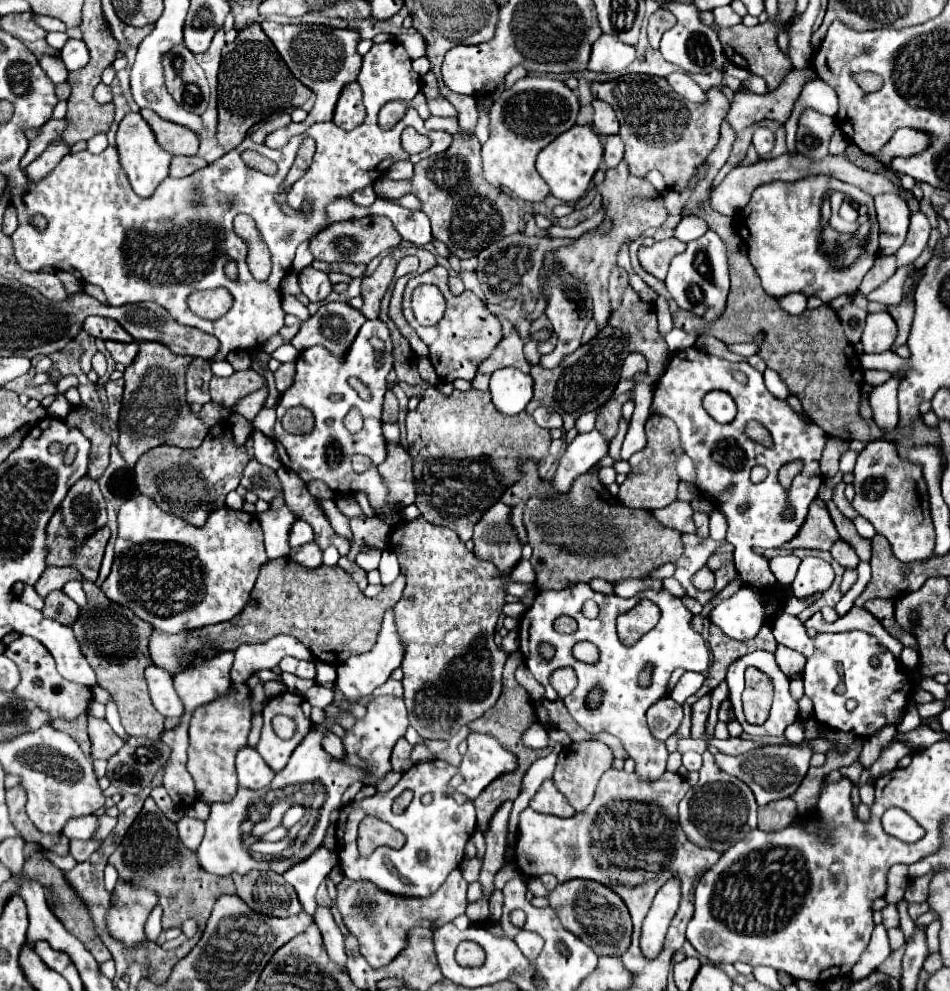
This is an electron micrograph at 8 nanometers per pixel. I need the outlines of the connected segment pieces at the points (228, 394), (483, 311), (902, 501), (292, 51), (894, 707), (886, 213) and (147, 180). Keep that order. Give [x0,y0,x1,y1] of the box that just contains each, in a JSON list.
[[209,371,266,408],[404,265,502,381],[852,439,934,563],[262,21,362,149],[772,613,910,737],[874,193,910,255],[116,113,172,197]]

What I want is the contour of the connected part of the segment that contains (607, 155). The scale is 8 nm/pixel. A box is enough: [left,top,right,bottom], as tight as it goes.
[604,135,624,169]

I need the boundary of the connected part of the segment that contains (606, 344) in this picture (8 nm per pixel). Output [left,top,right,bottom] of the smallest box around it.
[524,287,672,431]

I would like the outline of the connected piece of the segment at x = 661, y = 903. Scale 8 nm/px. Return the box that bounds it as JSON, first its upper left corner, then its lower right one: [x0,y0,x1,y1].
[642,875,680,959]

